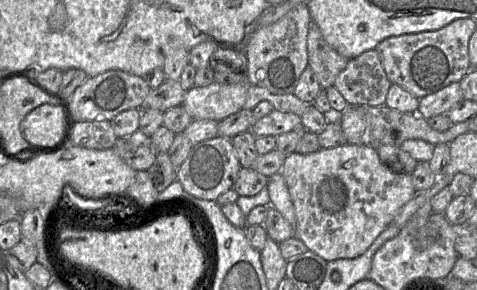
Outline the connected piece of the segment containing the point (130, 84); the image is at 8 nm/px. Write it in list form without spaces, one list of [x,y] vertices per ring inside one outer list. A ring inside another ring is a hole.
[[[109,70],[88,79],[77,87],[73,95],[64,101],[73,120],[111,121],[117,114],[128,109],[141,109],[141,105],[150,92],[150,87],[141,76],[122,70]]]

